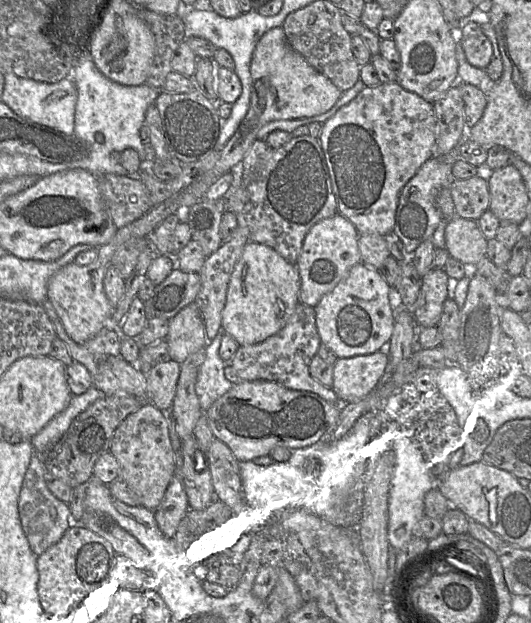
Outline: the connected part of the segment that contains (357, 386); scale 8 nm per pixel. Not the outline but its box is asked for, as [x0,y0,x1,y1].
[334,351,389,404]

